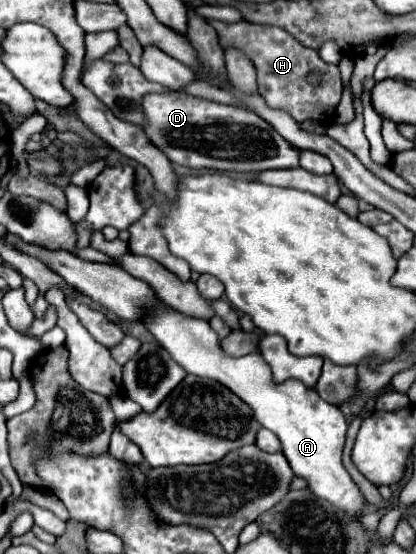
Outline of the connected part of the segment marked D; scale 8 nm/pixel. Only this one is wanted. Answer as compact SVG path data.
M150 93L142 101L146 113L144 133L166 153L172 163L194 169L218 169L236 173L258 173L266 169L300 167L298 149L290 145L270 123L252 111L222 105L178 93Z

